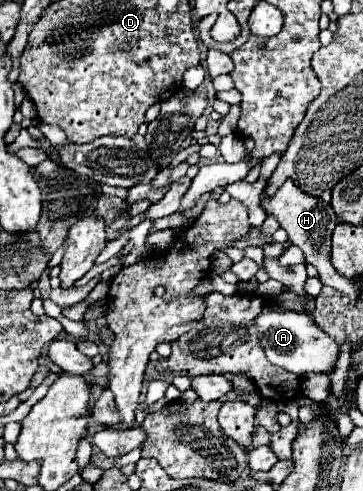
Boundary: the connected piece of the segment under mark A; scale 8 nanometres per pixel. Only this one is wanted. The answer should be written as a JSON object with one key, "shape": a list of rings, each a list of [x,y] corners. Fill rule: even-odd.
{"shape":[[[268,301],[252,325],[256,327],[260,347],[264,349],[264,353],[272,365],[282,367],[298,377],[304,373],[312,373],[312,371],[330,373],[334,369],[340,349],[334,343],[334,339],[330,339],[314,323],[314,319],[310,319],[310,315],[288,311],[288,309],[282,309],[276,301]]]}

